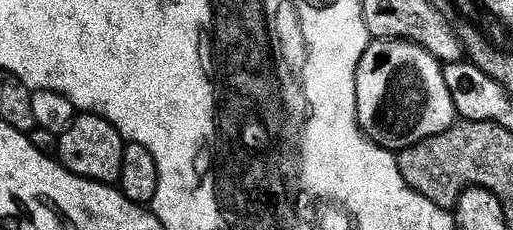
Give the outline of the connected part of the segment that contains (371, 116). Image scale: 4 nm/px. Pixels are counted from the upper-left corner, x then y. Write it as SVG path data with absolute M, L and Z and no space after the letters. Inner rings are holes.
M397 38L369 41L356 73L356 119L364 135L375 146L393 152L446 132L456 125L458 115L454 100L450 100L450 88L446 88L444 66L433 54L426 52L426 48L413 42L403 42Z

